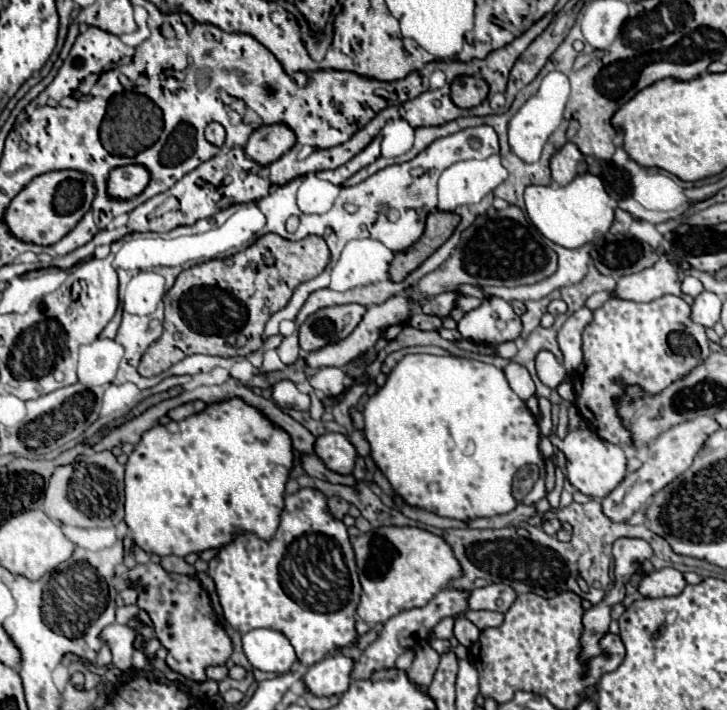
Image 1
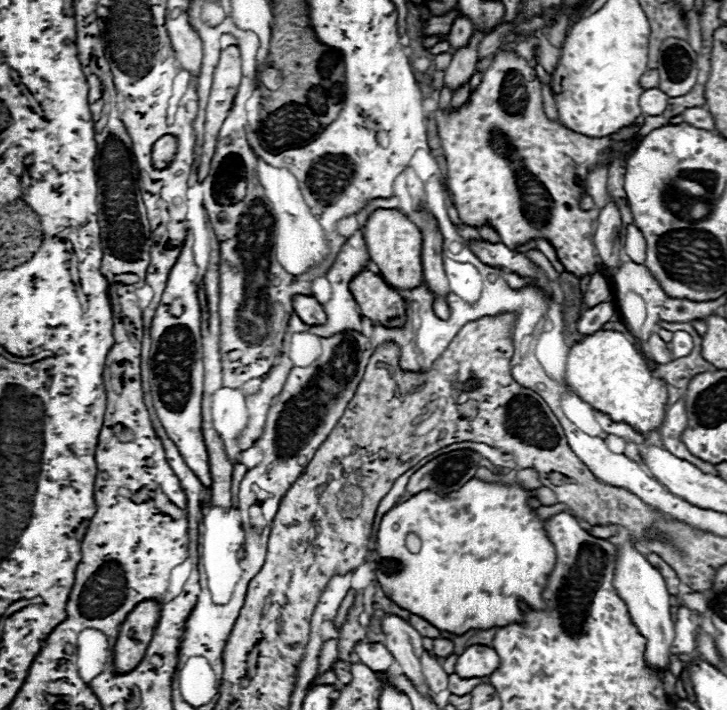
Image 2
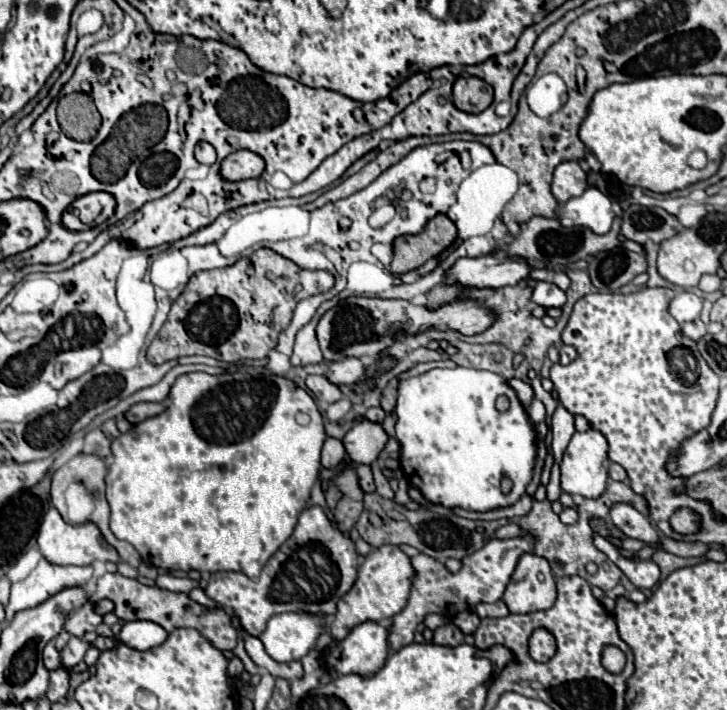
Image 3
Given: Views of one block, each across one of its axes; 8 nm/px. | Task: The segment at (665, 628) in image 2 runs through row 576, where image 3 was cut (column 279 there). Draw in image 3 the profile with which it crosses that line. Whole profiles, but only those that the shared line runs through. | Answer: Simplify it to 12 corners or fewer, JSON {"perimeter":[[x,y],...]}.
{"perimeter":[[286,612],[258,638],[270,658],[306,656],[324,630],[324,616]]}

